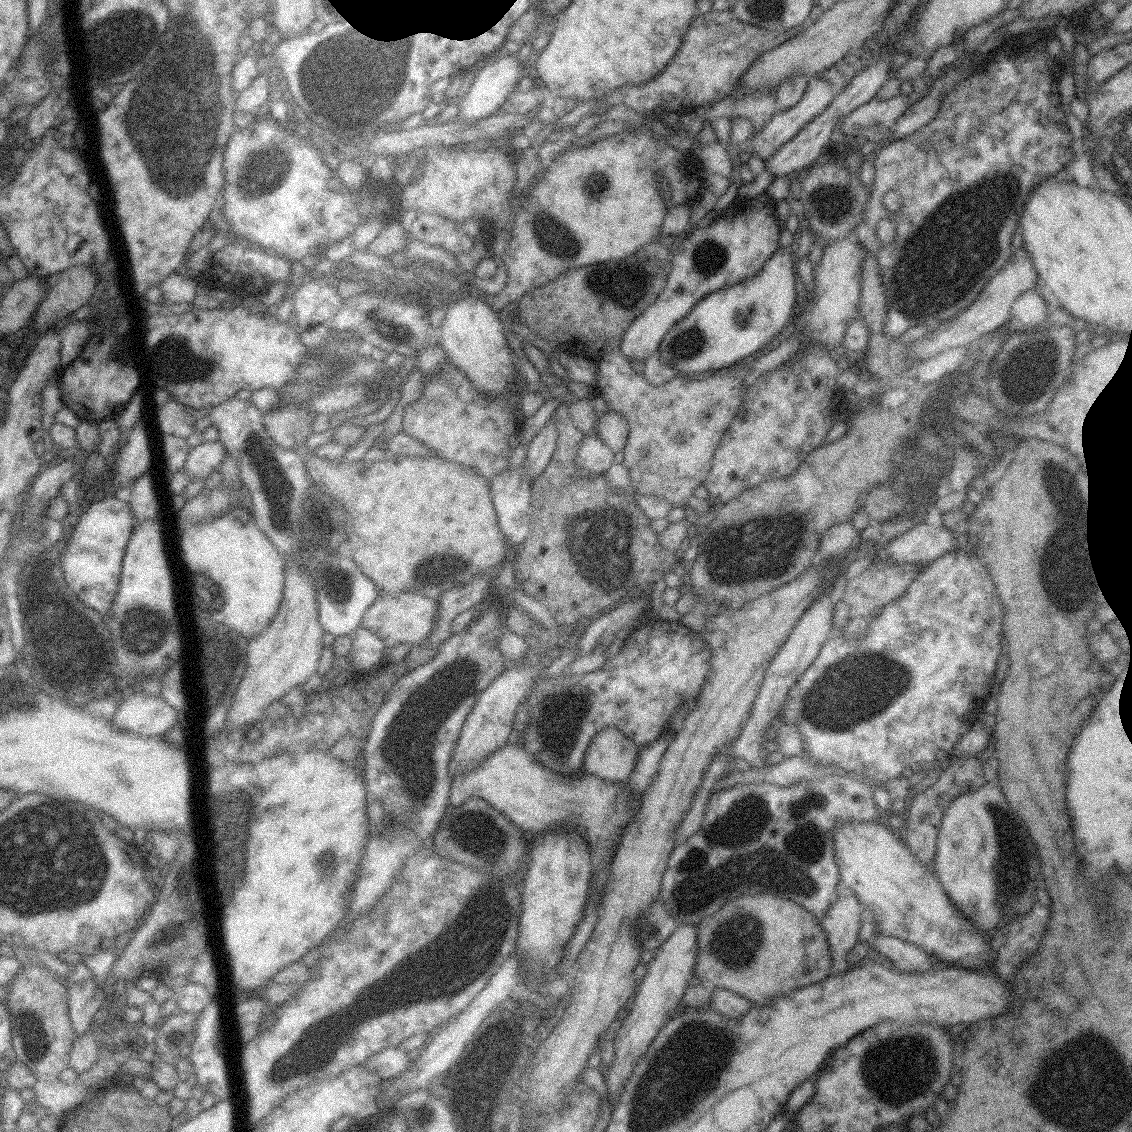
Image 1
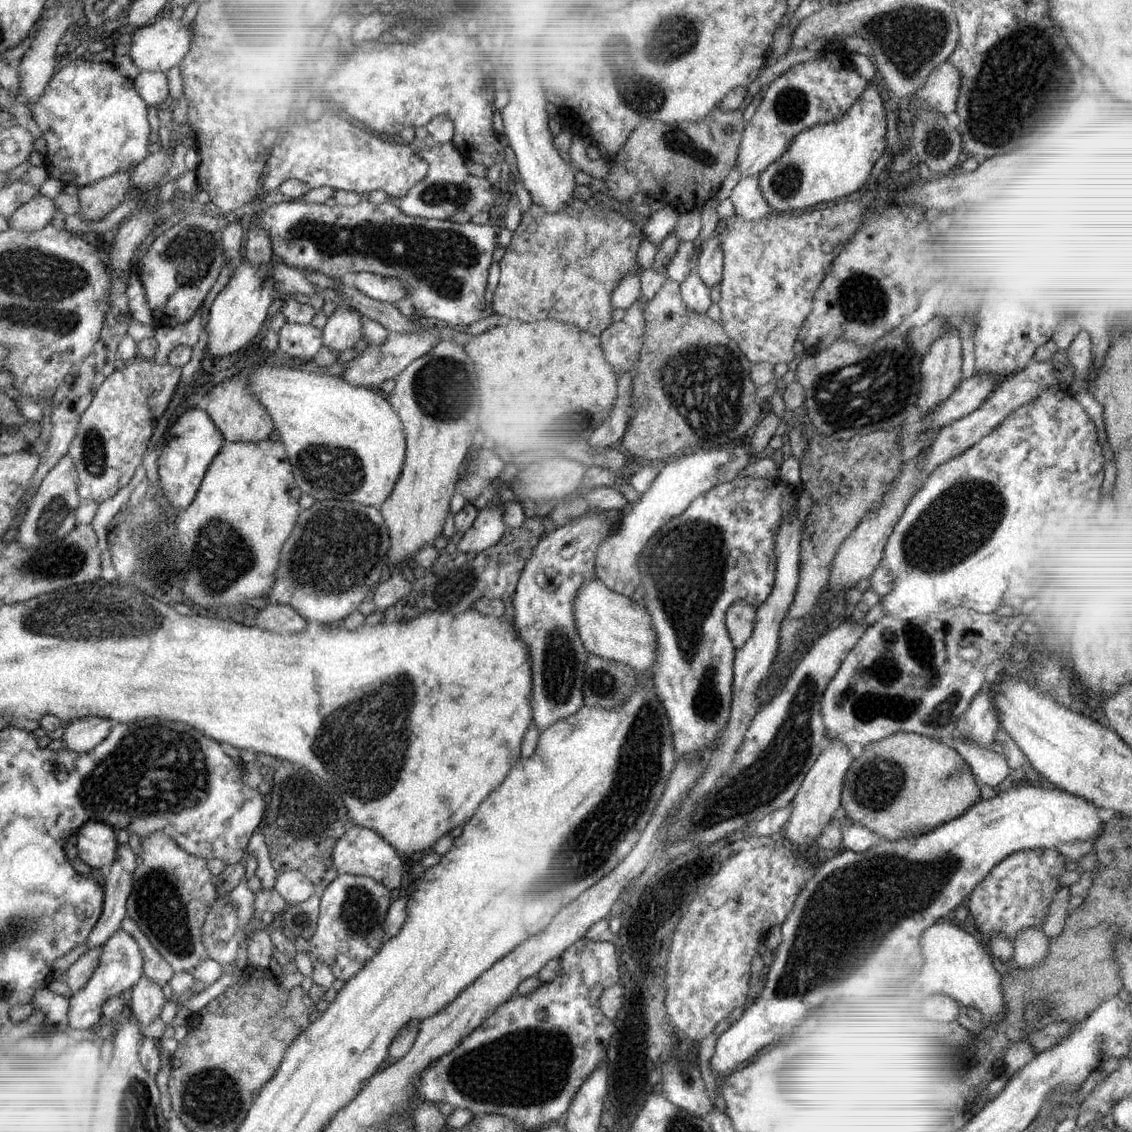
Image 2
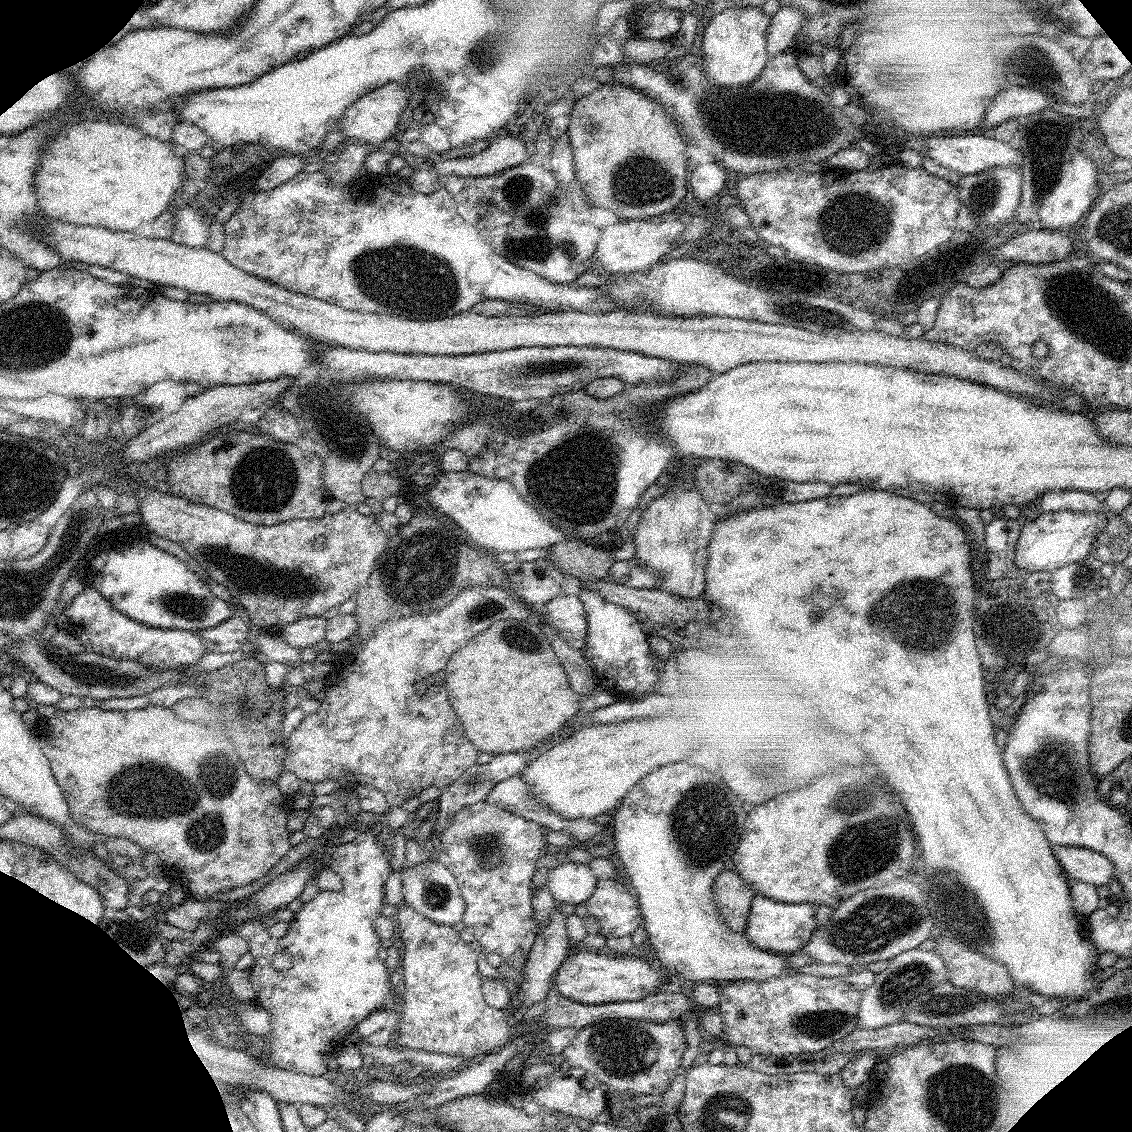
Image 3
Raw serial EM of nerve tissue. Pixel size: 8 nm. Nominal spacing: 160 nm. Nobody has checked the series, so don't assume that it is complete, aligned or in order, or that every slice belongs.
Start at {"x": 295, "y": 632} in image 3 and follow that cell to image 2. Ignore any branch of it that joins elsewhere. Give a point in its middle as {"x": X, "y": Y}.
{"x": 711, "y": 266}

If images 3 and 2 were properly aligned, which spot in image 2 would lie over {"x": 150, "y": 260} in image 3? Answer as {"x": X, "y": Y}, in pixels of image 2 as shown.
{"x": 1108, "y": 341}

